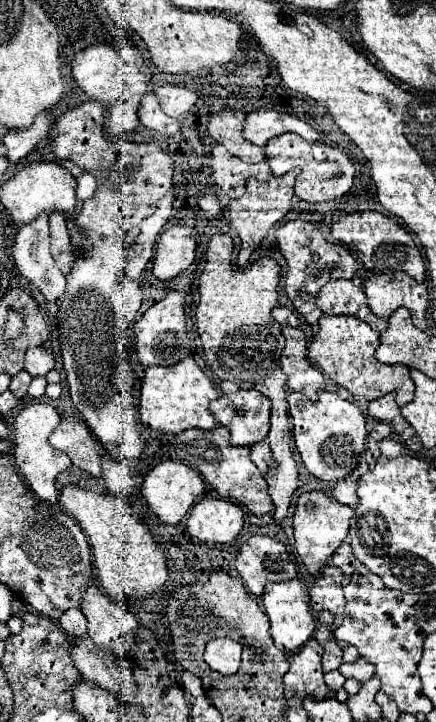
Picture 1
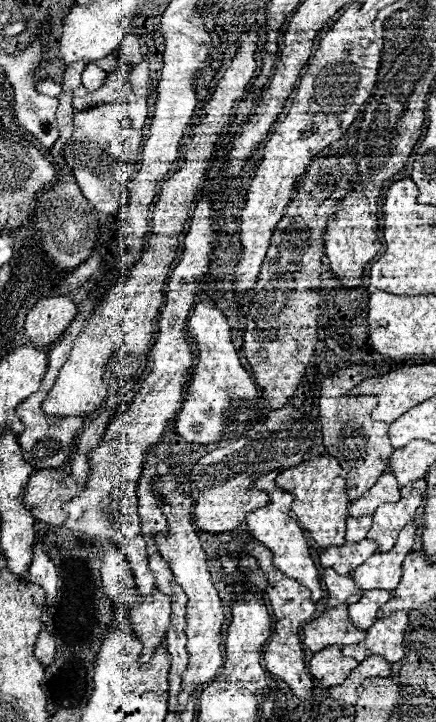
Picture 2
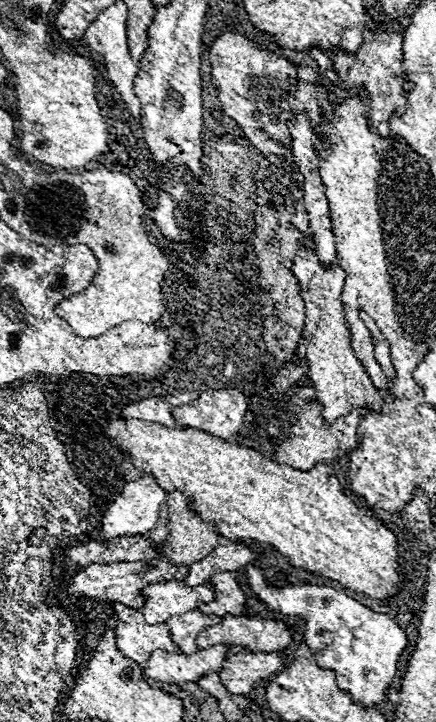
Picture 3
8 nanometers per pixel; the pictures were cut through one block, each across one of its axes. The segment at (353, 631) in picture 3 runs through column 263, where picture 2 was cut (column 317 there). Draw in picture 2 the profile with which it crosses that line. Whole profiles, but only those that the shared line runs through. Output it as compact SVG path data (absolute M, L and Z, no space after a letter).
M272 470L272 472L260 476L258 480L254 480L254 488L266 492L270 496L270 502L262 508L262 512L258 510L258 516L248 516L246 526L248 526L248 532L258 542L262 542L268 550L272 550L272 554L274 554L274 568L278 568L288 578L294 578L302 586L306 586L308 590L312 590L312 600L318 602L322 598L322 586L320 586L318 568L314 566L314 562L310 558L310 548L308 548L308 542L304 538L304 530L298 526L296 518L290 516L290 506L294 502L294 496L290 492L280 490L276 486L276 482L274 482L274 478L278 474L280 474L280 470Z

